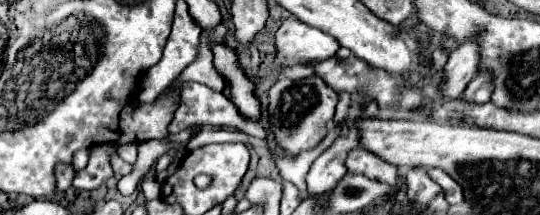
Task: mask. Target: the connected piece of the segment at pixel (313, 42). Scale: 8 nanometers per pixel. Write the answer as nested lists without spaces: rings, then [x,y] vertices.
[[[290,16],[276,32],[276,48],[276,62],[286,68],[308,60],[326,60],[340,50],[340,42],[328,32]]]

